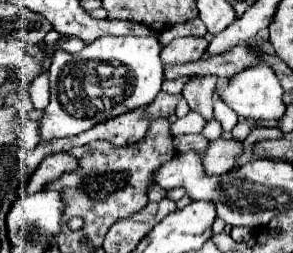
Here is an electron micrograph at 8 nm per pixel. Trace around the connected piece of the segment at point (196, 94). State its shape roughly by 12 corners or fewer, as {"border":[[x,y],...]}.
{"border":[[214,75],[192,77],[182,91],[190,109],[214,117]]}

